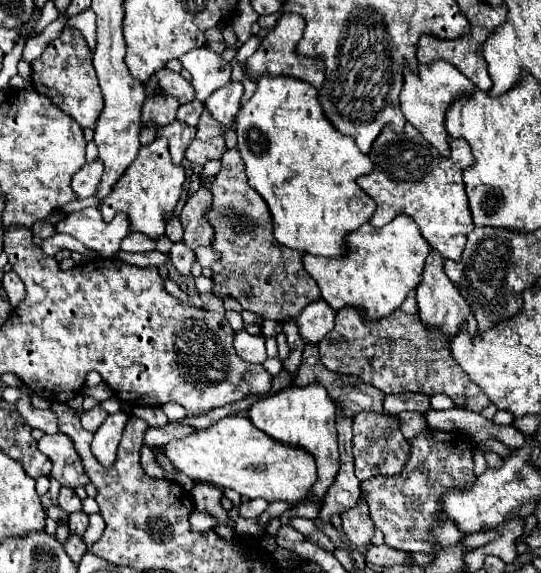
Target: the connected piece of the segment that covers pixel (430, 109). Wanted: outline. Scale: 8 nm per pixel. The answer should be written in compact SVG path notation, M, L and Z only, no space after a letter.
M435 61L431 65L419 65L419 73L413 75L409 69L403 73L405 83L399 95L401 101L401 111L405 119L443 155L449 157L449 143L447 143L447 133L445 133L445 113L447 107L459 99L461 95L471 95L475 91L475 85L453 65L445 61Z

